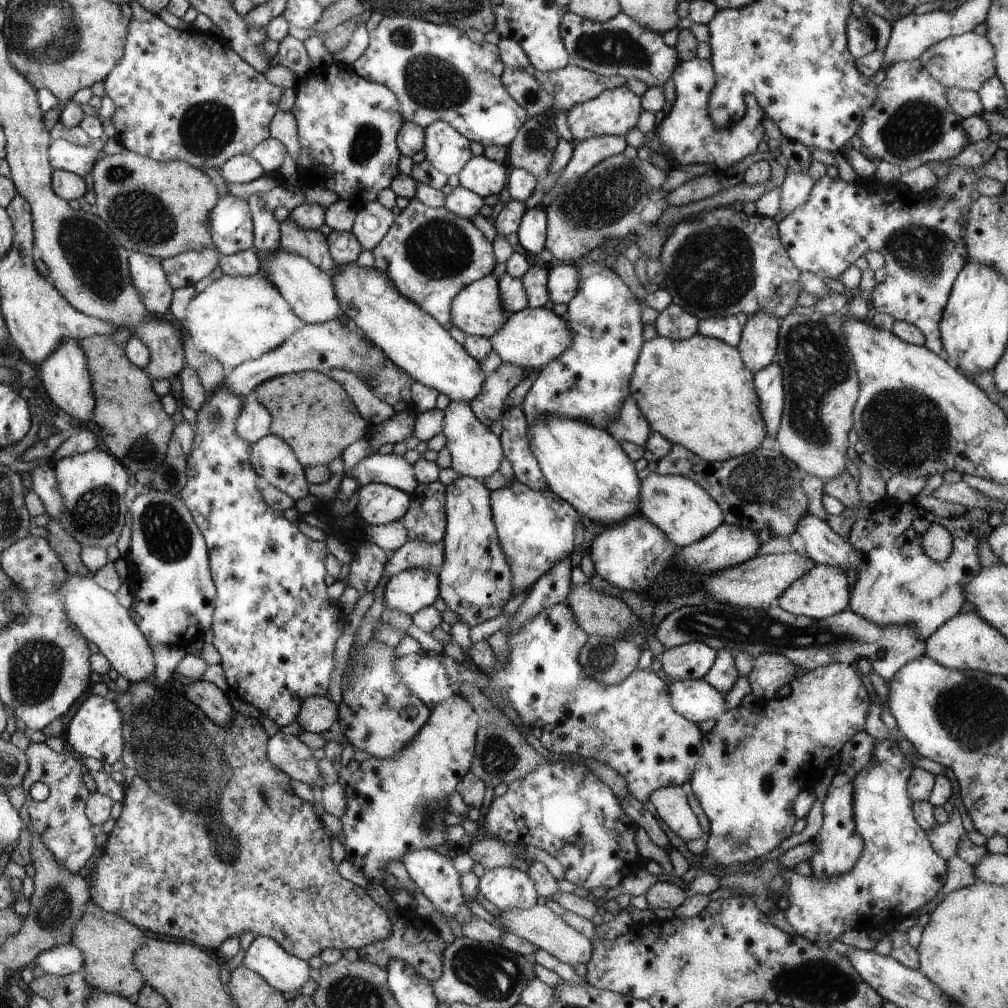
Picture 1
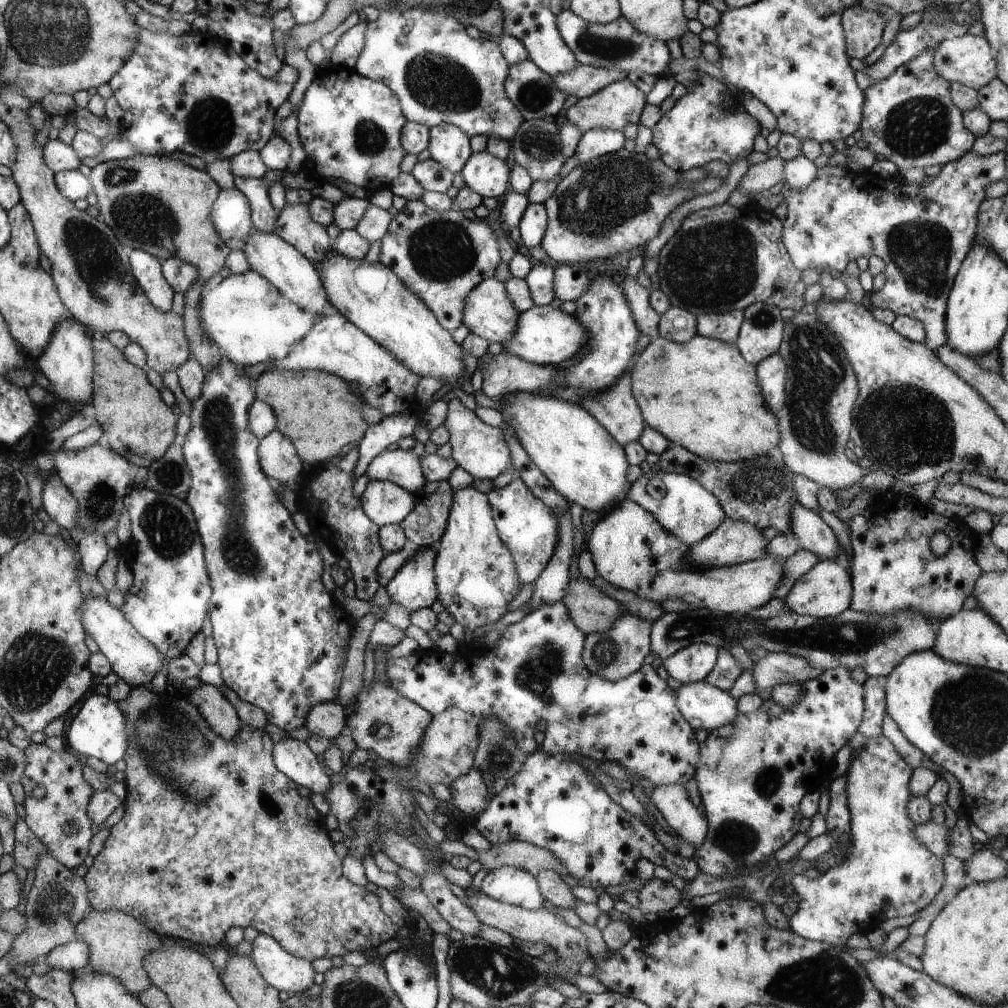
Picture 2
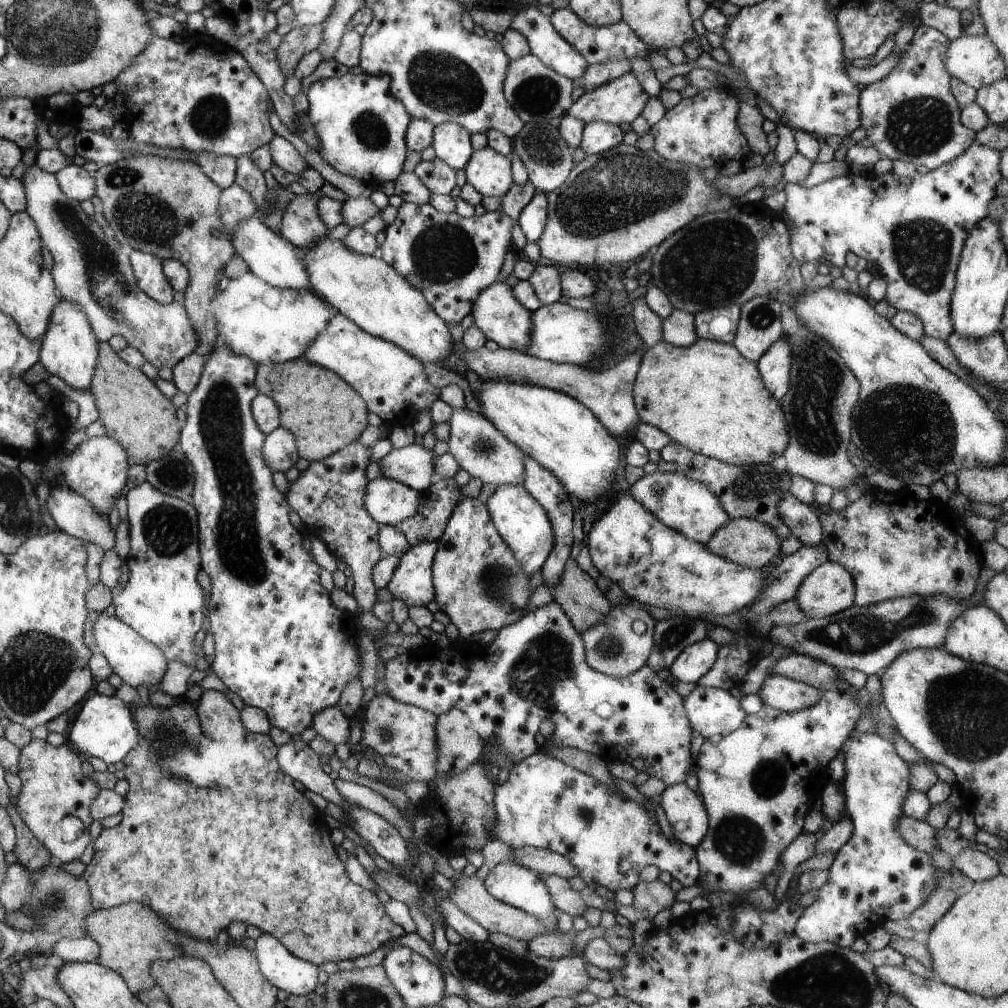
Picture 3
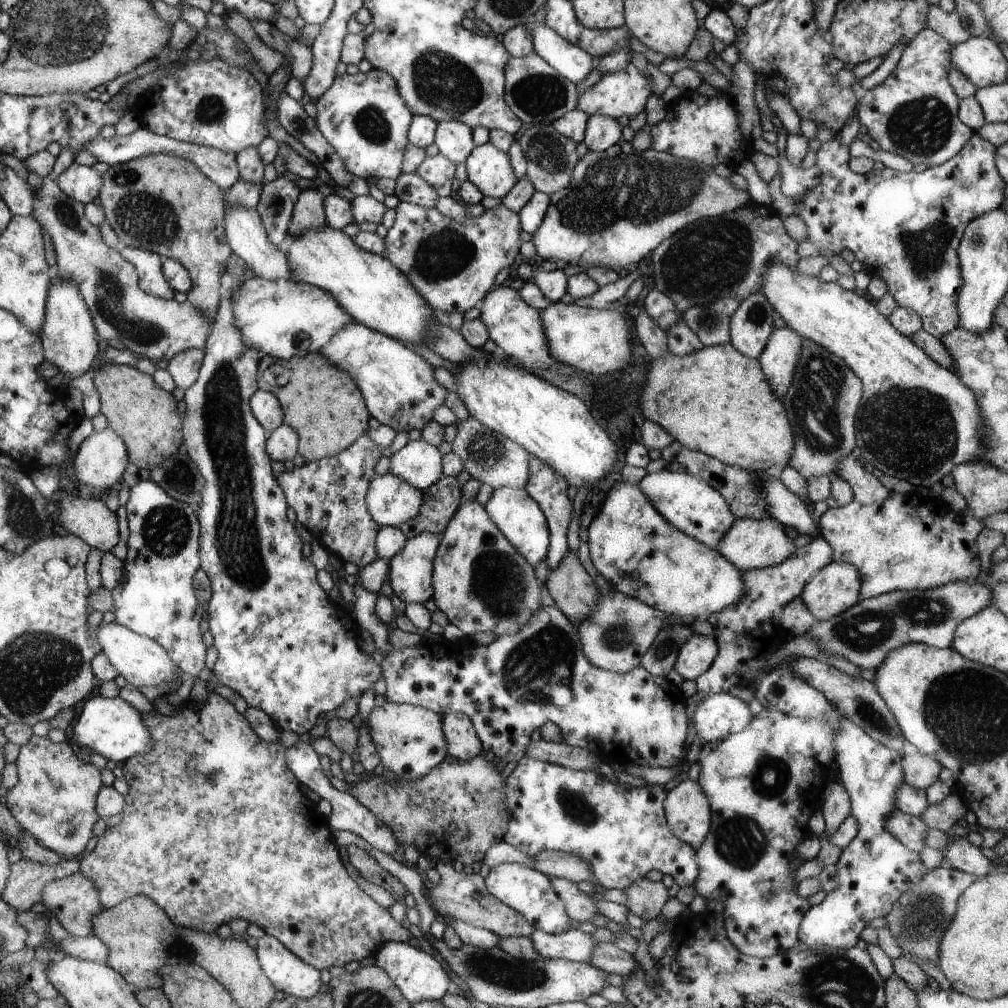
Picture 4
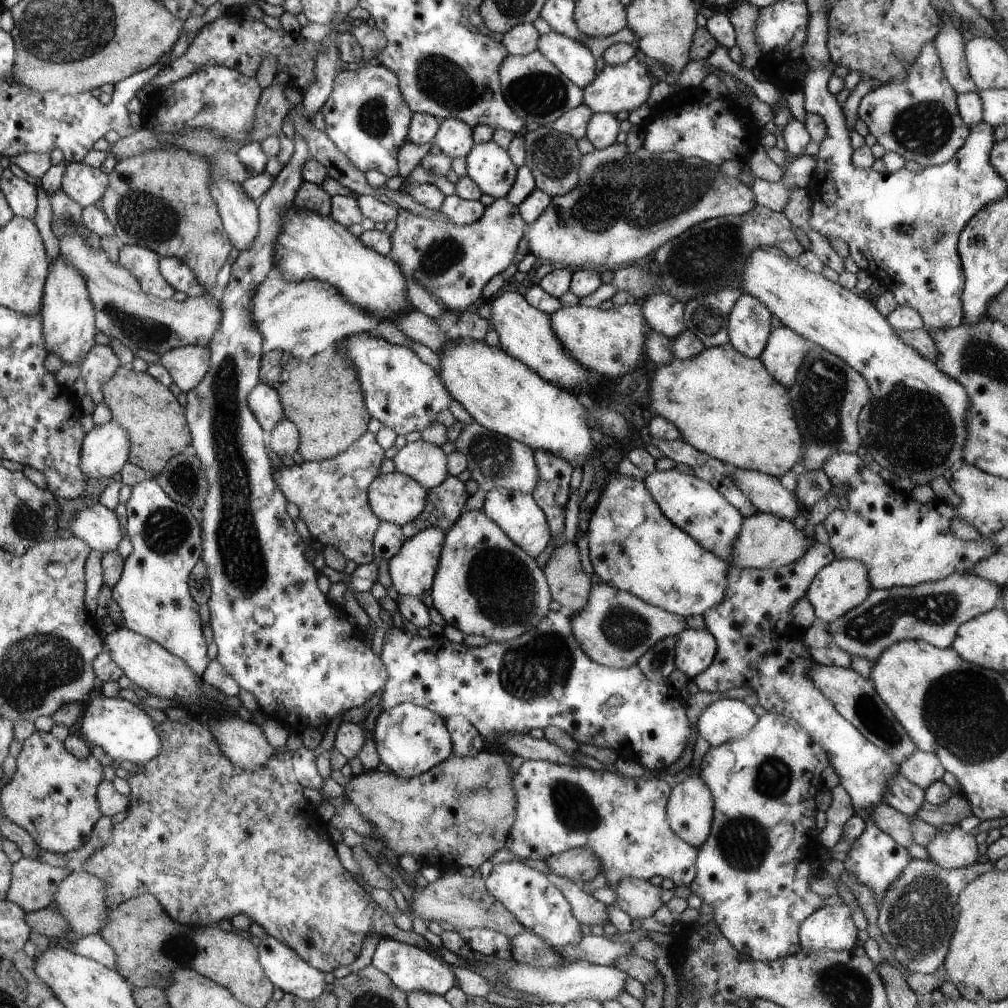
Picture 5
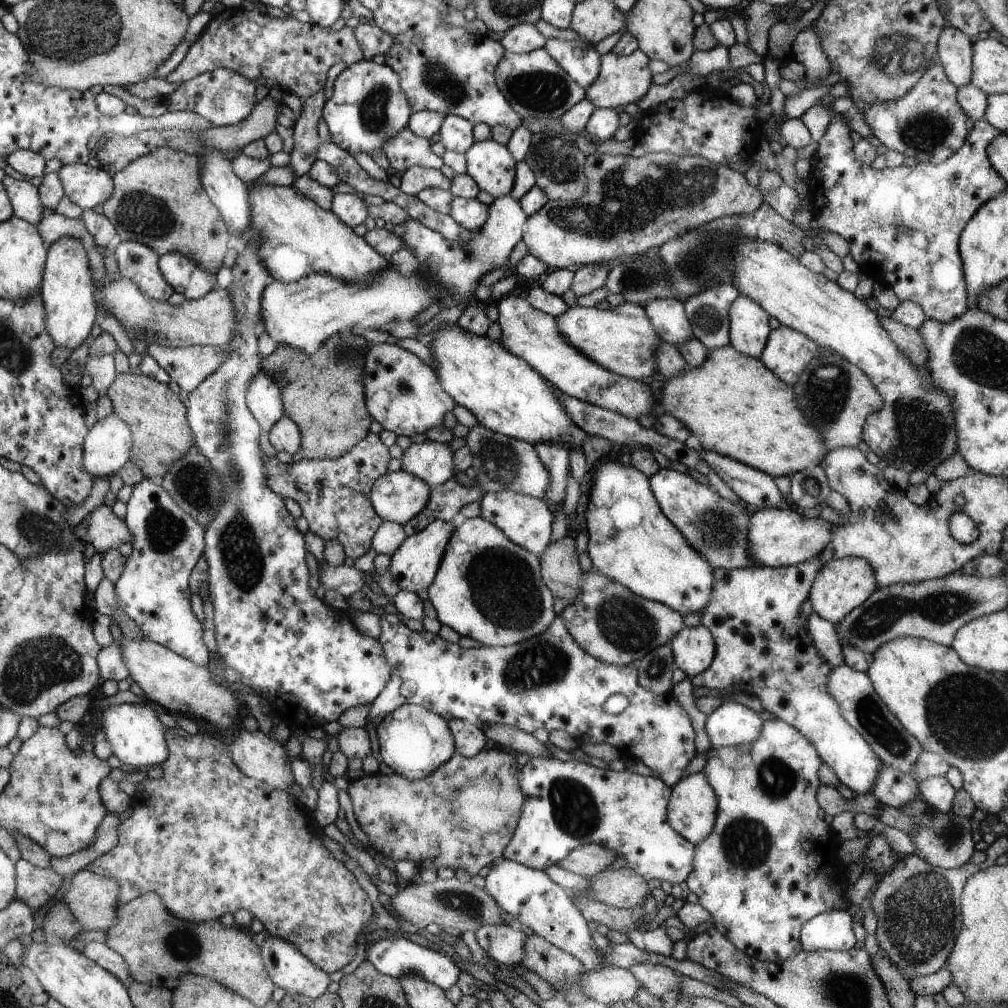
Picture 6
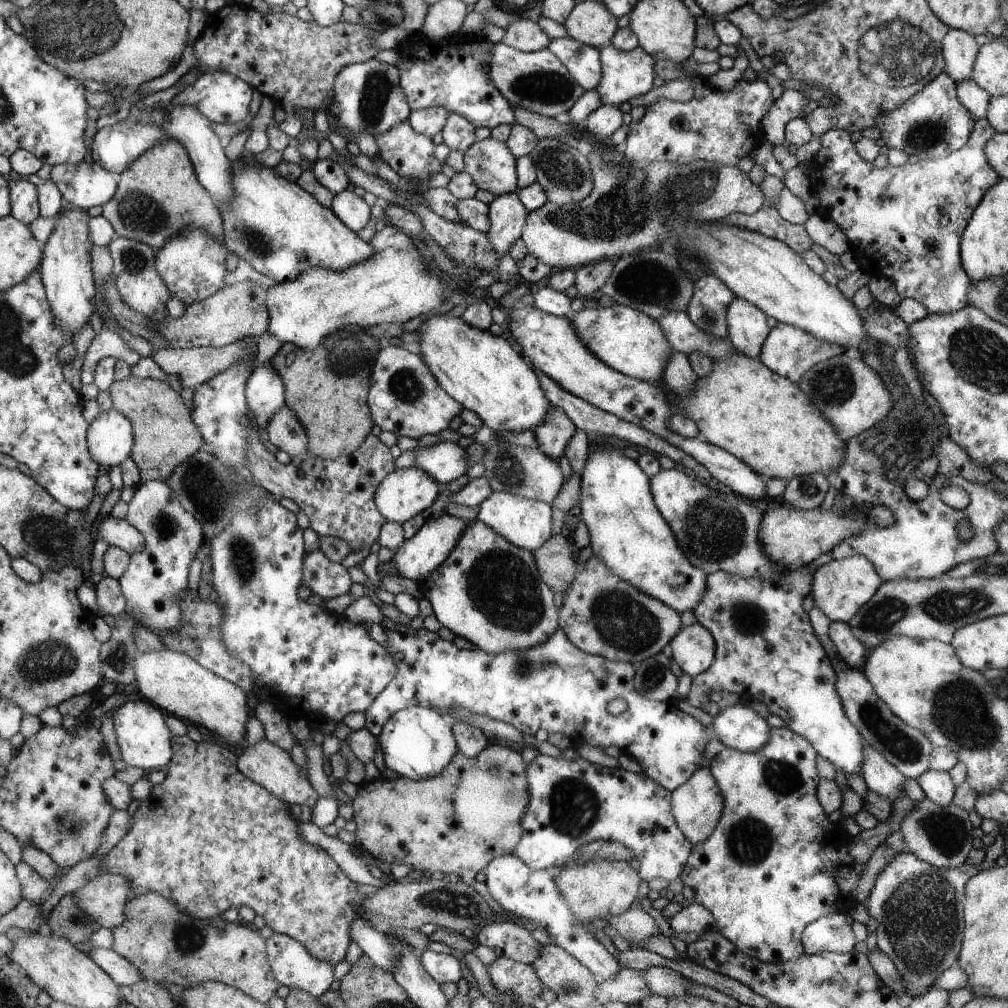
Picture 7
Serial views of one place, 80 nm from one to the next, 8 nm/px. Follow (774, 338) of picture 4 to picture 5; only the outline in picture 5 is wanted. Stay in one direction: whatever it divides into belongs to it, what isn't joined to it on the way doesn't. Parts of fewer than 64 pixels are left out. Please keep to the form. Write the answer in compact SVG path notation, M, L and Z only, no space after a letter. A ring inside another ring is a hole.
M788 327L774 328L759 359L782 386L796 382L798 370L805 362L810 342Z

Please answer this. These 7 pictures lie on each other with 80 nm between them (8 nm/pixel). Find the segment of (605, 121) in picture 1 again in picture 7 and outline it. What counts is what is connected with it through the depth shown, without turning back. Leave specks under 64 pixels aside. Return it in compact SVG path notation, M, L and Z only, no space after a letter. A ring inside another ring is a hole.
M611 42L608 46L599 50L602 80L595 88L601 96L604 105L614 105L620 107L630 98L644 96L652 87L656 70L655 59L650 56L642 47L638 46L631 51L625 51L615 47Z

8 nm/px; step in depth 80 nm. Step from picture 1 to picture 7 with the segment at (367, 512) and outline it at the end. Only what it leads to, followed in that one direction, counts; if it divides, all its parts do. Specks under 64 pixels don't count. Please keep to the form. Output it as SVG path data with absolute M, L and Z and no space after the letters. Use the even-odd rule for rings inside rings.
M414 465L398 469L390 474L378 488L375 500L377 507L388 522L394 521L404 525L407 520L412 519L419 512L424 512L432 507L441 496L441 492L442 488L438 480L430 476L424 469Z

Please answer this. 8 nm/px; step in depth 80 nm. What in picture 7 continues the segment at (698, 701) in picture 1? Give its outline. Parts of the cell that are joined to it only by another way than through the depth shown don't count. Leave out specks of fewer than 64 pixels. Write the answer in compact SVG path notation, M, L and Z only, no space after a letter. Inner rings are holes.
M740 704L720 711L708 730L710 739L716 737L726 747L747 753L758 752L768 744L773 731L759 713Z

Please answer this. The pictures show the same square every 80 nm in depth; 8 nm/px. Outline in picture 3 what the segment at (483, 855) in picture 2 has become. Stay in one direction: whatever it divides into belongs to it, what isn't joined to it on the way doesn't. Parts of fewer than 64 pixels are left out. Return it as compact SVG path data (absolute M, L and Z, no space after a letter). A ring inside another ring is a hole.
M517 848L514 856L514 862L534 869L540 875L556 875L566 880L578 875L577 866L569 858L548 849Z

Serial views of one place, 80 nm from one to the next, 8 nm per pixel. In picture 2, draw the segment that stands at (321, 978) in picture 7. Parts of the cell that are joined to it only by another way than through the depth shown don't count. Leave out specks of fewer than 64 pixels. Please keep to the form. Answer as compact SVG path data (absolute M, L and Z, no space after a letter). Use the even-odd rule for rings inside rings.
M260 933L249 954L254 964L274 988L288 994L302 994L314 984L314 968L306 959L300 960L286 952L285 947L274 937Z

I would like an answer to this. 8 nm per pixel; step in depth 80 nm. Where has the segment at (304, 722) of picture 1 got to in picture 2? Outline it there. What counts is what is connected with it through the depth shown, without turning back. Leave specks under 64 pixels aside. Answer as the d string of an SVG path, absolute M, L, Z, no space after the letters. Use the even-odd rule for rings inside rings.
M338 702L314 705L309 712L306 728L312 735L327 738L331 742L347 729L348 714Z

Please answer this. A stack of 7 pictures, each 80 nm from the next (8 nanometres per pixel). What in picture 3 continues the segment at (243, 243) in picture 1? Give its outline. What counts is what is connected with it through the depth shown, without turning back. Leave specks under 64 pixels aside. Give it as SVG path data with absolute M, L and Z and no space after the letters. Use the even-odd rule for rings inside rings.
M236 183L228 188L221 189L219 211L222 212L225 231L230 240L235 226L241 220L258 212L257 204L251 194Z

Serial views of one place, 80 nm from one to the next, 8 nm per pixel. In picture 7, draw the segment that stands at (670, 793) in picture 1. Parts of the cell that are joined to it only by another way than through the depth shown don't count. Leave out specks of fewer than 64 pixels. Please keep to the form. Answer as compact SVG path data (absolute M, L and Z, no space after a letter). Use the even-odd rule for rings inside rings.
M702 767L671 791L672 816L682 834L693 846L704 842L718 826L723 811L723 798L717 780L709 767Z

